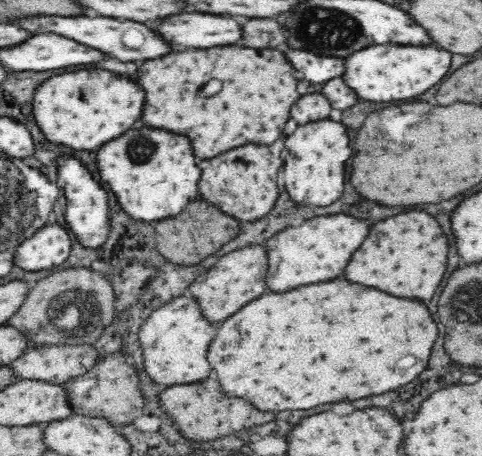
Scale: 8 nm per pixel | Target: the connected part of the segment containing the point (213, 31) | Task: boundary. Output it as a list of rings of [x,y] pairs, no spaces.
[[[184,14],[162,20],[160,28],[168,32],[170,40],[176,44],[192,48],[212,48],[212,46],[230,46],[242,40],[244,24],[232,16],[222,14]]]

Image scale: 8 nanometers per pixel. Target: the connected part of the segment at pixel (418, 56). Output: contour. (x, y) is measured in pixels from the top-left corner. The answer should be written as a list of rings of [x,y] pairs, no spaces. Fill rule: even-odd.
[[[376,44],[344,58],[344,84],[364,100],[390,102],[418,96],[438,84],[450,66],[450,52],[438,48]]]

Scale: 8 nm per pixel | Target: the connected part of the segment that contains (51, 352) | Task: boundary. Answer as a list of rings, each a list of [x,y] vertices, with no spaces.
[[[88,344],[74,346],[28,345],[25,350],[26,352],[23,352],[8,365],[17,380],[40,380],[56,385],[63,385],[68,379],[84,374],[101,358],[93,345]]]

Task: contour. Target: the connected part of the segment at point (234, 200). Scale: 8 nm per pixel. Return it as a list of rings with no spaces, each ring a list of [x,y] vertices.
[[[248,144],[242,148],[234,148],[212,160],[200,162],[200,194],[228,216],[244,222],[256,222],[272,210],[278,198],[276,176],[280,168],[282,160],[276,158],[268,146]]]

